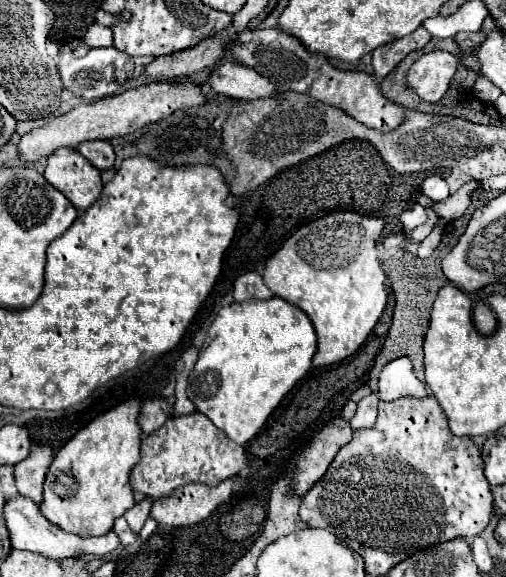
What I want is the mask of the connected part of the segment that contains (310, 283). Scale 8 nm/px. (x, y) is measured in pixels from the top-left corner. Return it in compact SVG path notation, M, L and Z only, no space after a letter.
M351 211L333 213L295 231L265 265L265 273L263 273L265 285L277 297L305 311L315 327L317 353L313 357L313 369L337 365L347 357L351 357L353 353L357 353L385 309L387 303L385 273L381 269L381 263L377 259L377 249L375 249L375 241L379 239L383 227L385 223L381 219L371 219Z

